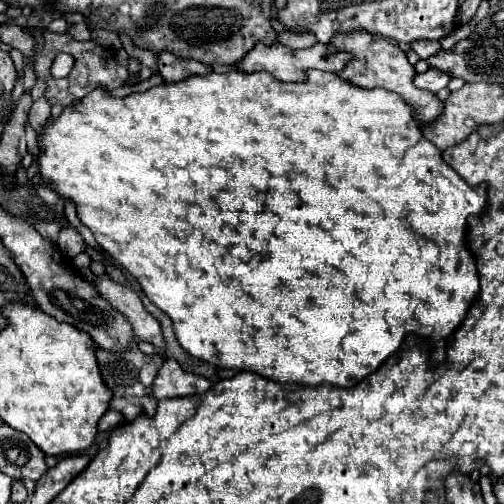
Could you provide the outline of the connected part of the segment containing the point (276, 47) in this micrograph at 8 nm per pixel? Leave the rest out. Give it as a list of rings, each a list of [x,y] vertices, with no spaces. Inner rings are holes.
[[[258,43],[256,47],[252,47],[252,51],[248,51],[248,57],[244,55],[244,61],[236,63],[236,69],[246,73],[268,71],[276,81],[298,81],[298,79],[304,79],[304,69],[340,71],[344,63],[348,63],[350,59],[352,59],[350,53],[340,53],[332,45],[322,45],[322,43],[316,43],[306,49],[290,49],[290,47],[284,47],[282,43],[272,43],[272,47]]]

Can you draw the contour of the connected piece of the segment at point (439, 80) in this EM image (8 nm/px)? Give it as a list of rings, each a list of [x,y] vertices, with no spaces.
[[[428,69],[426,73],[418,73],[414,77],[414,85],[418,89],[426,89],[426,91],[432,91],[432,93],[444,89],[448,85],[448,81],[450,81],[450,75],[438,71],[438,69]]]

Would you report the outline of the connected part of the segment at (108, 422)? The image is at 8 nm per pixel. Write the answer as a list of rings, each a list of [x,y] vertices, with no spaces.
[[[106,411],[102,415],[102,419],[98,421],[98,433],[104,433],[104,431],[116,427],[120,421],[122,421],[122,417],[118,415],[118,411]]]

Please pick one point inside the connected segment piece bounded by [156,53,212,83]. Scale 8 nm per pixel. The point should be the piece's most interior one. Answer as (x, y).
(172, 69)

